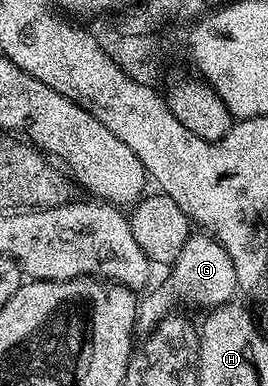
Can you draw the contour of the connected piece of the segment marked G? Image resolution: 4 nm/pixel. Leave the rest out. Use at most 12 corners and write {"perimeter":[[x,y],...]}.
{"perimeter":[[192,233],[170,277],[138,302],[135,332],[237,294],[232,257]]}

